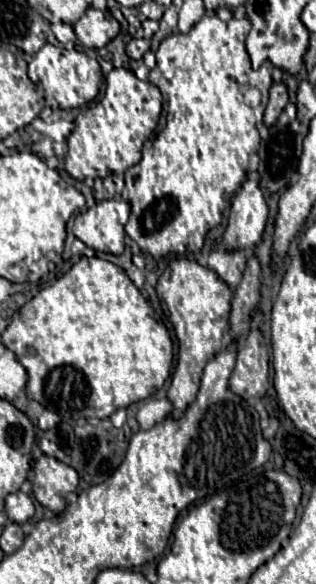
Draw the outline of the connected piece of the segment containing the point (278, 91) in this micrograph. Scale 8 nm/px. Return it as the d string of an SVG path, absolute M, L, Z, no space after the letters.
M274 82L272 88L270 88L270 102L266 106L266 112L264 112L264 124L266 126L272 126L278 116L282 114L284 106L288 104L288 88L284 82Z

